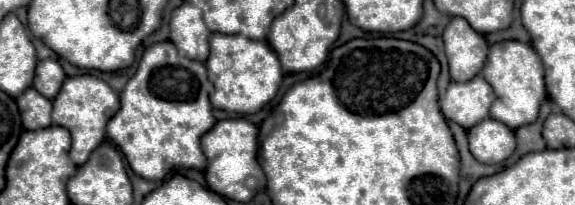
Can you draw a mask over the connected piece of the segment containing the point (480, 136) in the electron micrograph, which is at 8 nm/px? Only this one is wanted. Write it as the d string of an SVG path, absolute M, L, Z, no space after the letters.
M486 118L468 130L470 152L482 164L498 164L512 156L516 148L514 132L498 120Z

